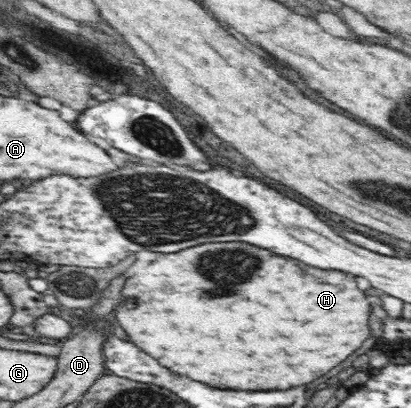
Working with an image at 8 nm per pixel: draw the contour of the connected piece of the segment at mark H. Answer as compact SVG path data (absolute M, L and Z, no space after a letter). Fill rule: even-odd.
M208 242L204 246L192 246L191 249L178 252L161 252L160 256L147 266L126 268L125 278L126 283L114 314L116 321L128 334L130 342L145 354L150 354L150 357L162 366L170 368L172 372L178 372L182 376L188 376L192 380L222 390L288 390L292 386L308 384L324 376L340 362L344 362L370 336L370 328L368 328L370 304L366 294L356 288L356 280L352 274L318 274L318 270L300 266L300 262L292 262L292 258L276 258L276 254L268 254L268 250L256 250L256 246L240 246L240 242L222 242L222 244Z

